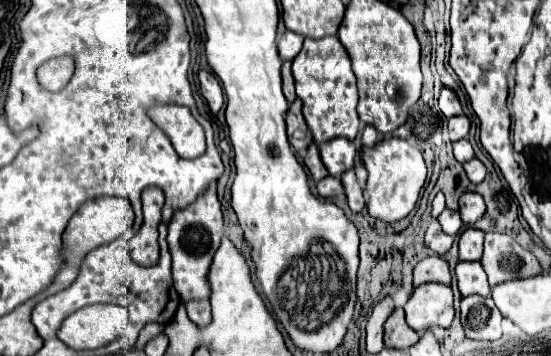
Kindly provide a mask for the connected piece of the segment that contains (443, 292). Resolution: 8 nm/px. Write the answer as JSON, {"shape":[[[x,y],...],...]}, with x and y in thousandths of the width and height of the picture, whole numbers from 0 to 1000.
{"shape":[[[773,792],[751,815],[733,871],[740,916],[755,933],[780,916],[813,921],[824,899],[820,809],[809,798]]]}

